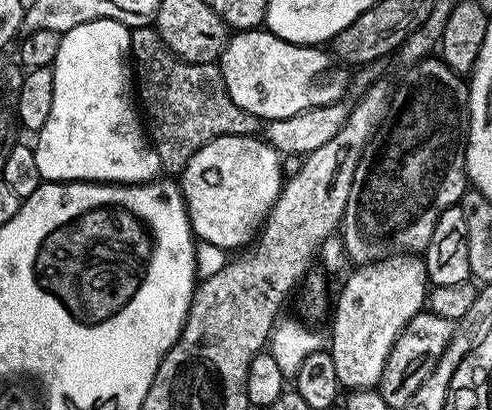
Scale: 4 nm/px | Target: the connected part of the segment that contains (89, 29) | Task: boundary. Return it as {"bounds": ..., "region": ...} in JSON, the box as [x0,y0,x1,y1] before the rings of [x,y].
{"bounds":[35,20,162,184],"region":[[[97,20],[85,22],[75,26],[74,29],[67,30],[61,37],[59,54],[52,62],[53,77],[55,78],[55,98],[51,102],[51,115],[47,117],[47,122],[41,127],[41,131],[36,133],[35,162],[39,162],[39,174],[45,182],[96,182],[98,184],[147,184],[158,179],[157,172],[162,171],[161,159],[154,150],[152,143],[147,135],[147,129],[139,115],[138,105],[135,103],[135,88],[131,83],[129,50],[129,34],[131,29],[127,25],[115,20]]]}

